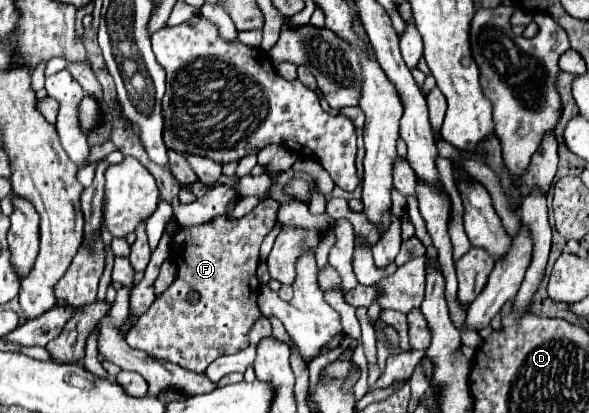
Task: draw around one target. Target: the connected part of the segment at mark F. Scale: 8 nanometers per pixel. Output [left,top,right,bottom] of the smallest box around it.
[126,199,278,373]

